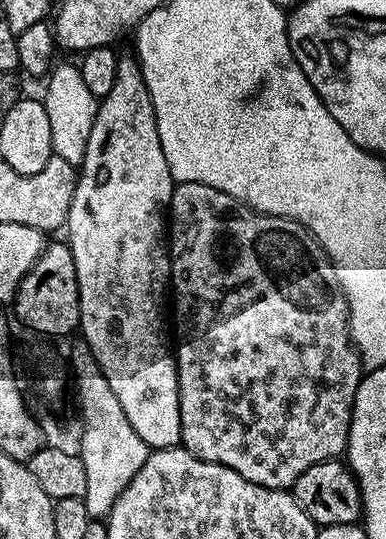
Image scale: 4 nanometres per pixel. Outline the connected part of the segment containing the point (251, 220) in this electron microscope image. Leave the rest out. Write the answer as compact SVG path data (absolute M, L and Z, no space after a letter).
M179 183L175 186L170 206L168 208L168 254L170 256L170 277L168 280L169 290L174 295L174 323L172 319L172 331L176 336L176 362L178 364L178 396L180 397L180 425L182 426L181 446L187 451L191 451L197 459L202 459L206 463L219 463L252 481L256 485L266 487L270 491L286 491L293 488L296 477L304 473L304 469L312 469L312 465L320 465L329 459L338 459L345 452L346 442L348 441L348 429L350 428L350 418L354 408L354 398L356 389L360 385L364 368L362 359L358 355L358 350L354 348L354 342L350 339L350 310L346 304L346 298L342 292L340 281L336 277L334 262L326 256L326 250L314 239L310 232L305 231L301 225L291 219L276 217L275 215L263 215L262 212L247 207L244 203L239 203L228 193L224 193L215 187L200 185L199 183Z

